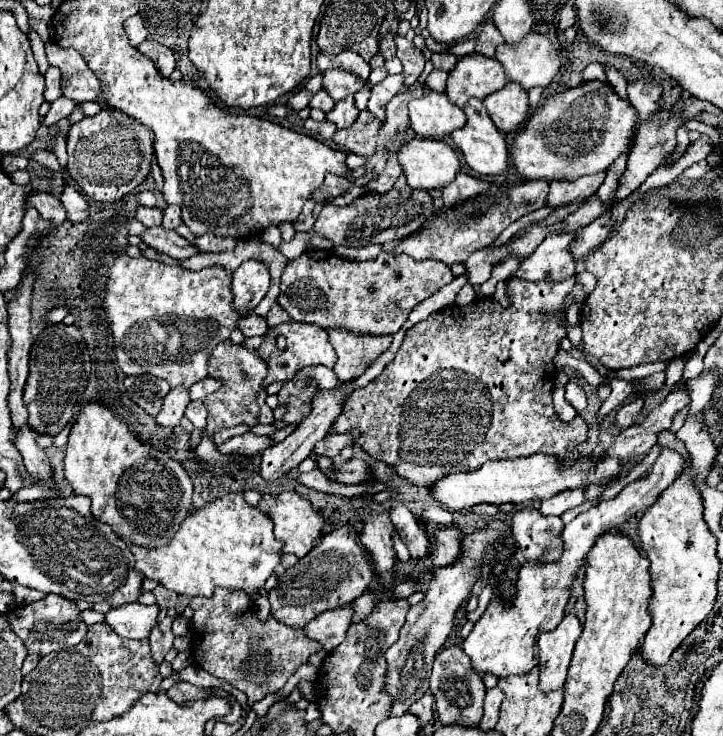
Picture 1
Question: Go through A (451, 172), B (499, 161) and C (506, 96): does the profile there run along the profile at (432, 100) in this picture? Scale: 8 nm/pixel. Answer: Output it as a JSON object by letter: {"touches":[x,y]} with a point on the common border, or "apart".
{"A":{"touches":[431,138]},"B":{"touches":[465,122]},"C":"apart"}

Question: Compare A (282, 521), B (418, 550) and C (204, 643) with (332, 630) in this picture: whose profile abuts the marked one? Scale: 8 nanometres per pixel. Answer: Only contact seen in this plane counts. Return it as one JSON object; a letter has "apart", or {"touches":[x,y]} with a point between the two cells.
{"A":"apart","B":"apart","C":{"touches":[314,639]}}

